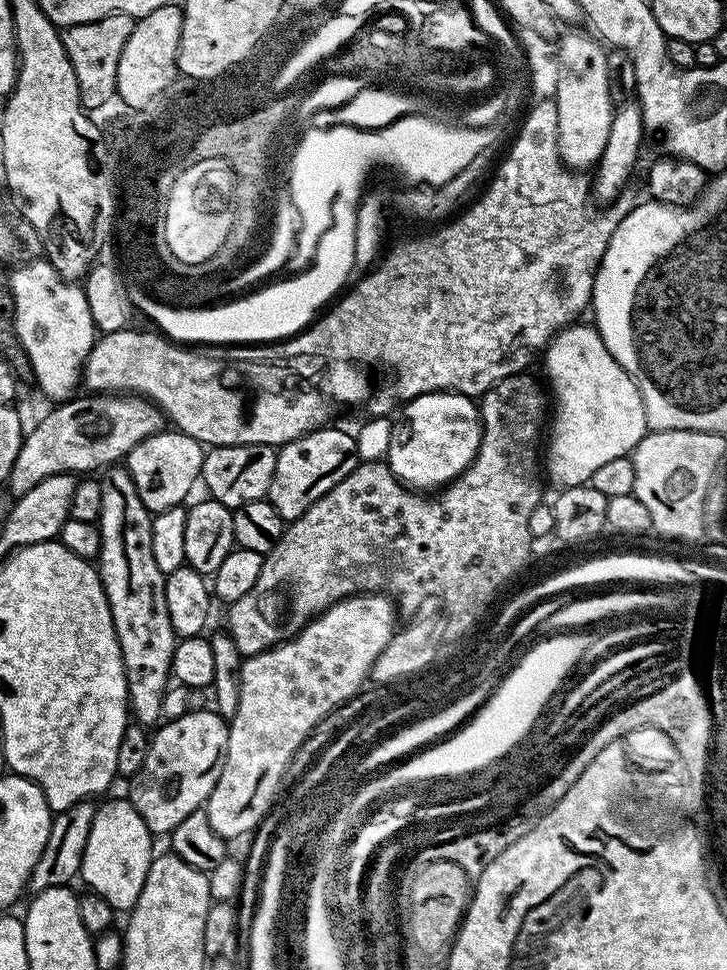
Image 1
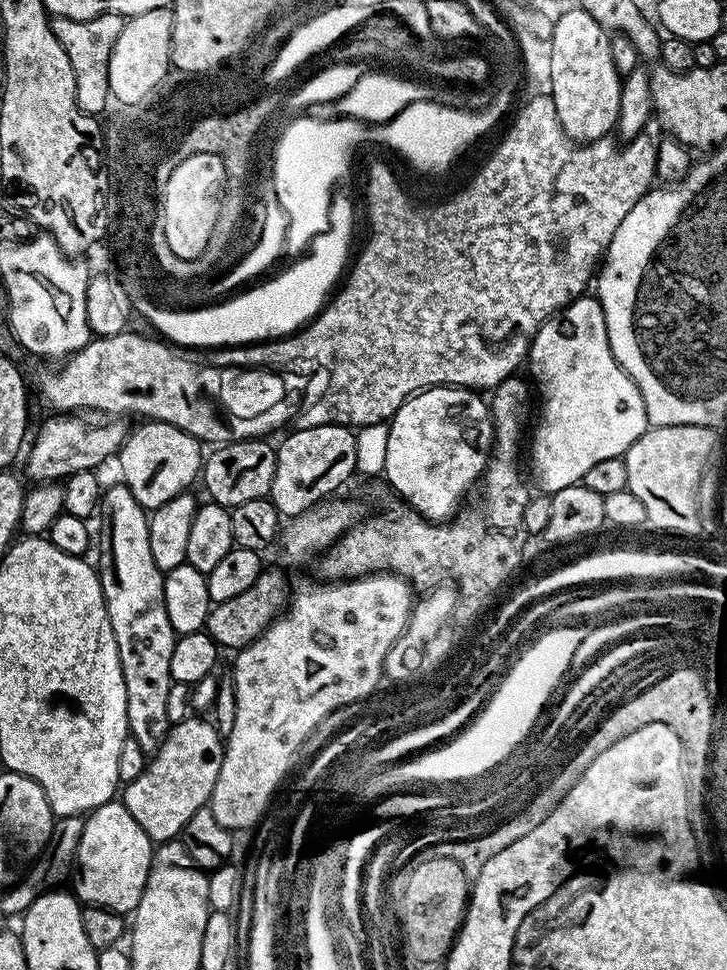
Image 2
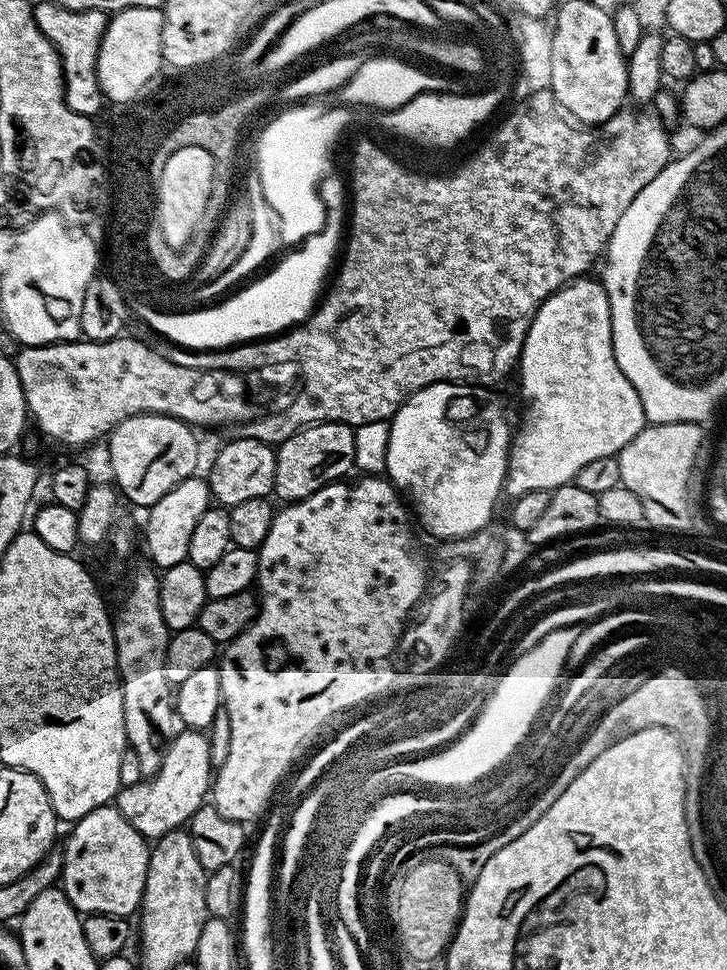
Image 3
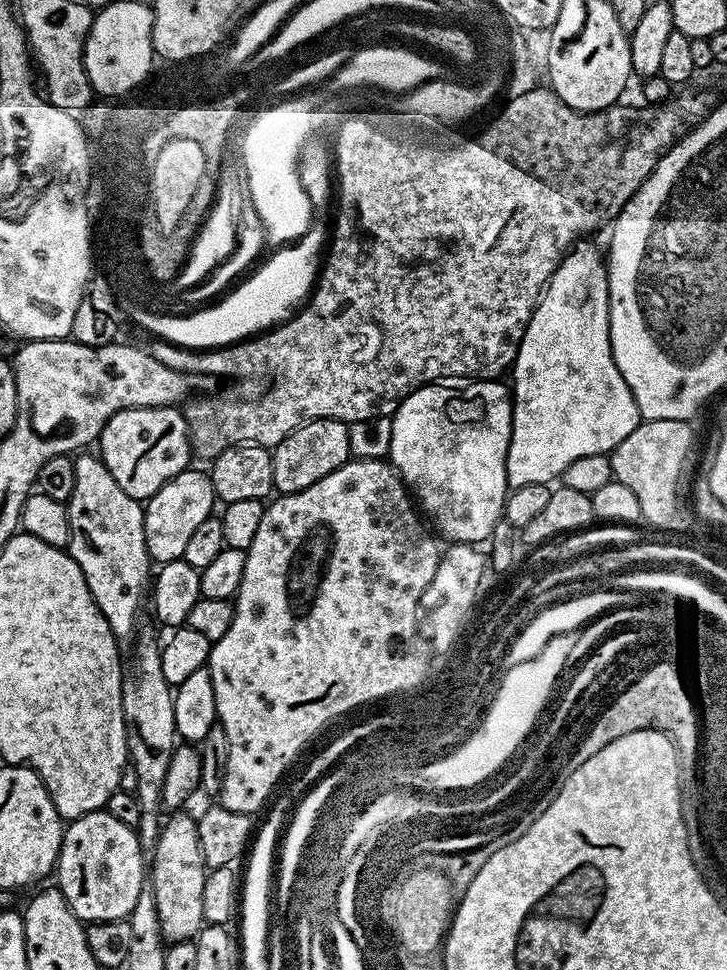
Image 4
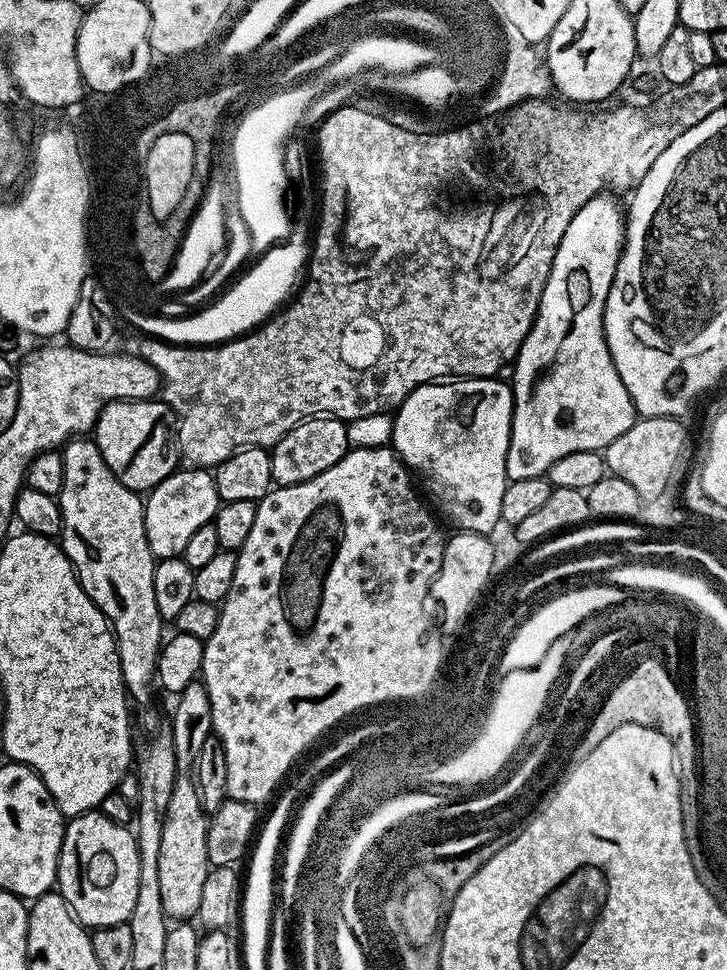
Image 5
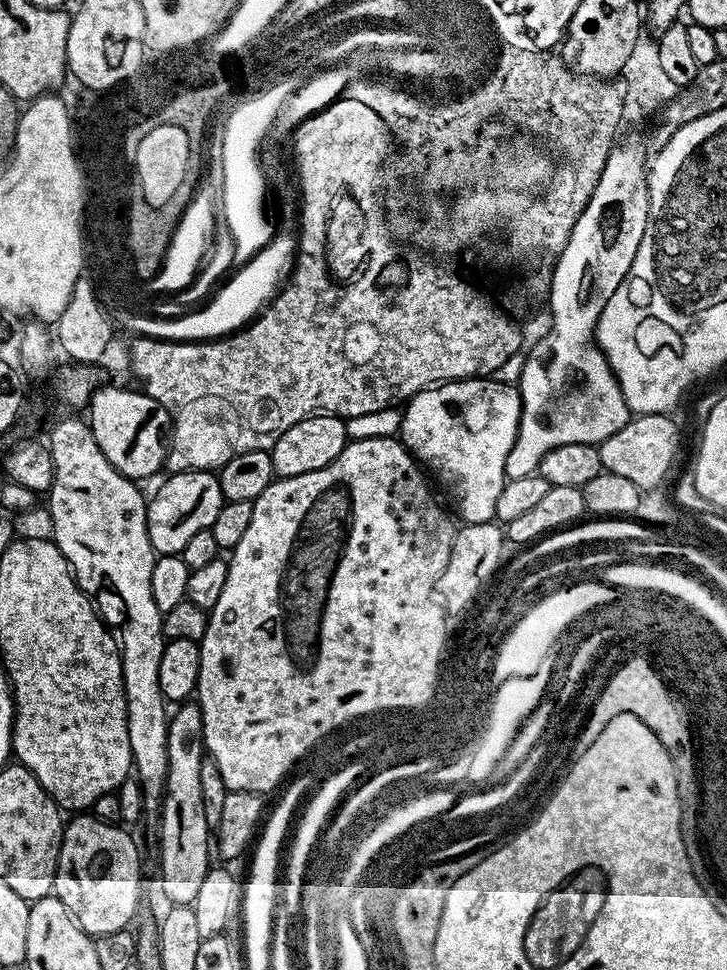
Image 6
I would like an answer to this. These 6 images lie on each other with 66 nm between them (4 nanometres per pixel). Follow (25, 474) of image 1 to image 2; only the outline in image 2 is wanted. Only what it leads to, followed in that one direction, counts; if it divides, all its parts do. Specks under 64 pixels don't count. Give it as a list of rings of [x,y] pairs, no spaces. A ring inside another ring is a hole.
[[[56,414],[53,420],[48,420],[36,432],[36,441],[31,444],[26,452],[26,460],[28,456],[28,476],[32,482],[52,482],[57,478],[66,478],[75,472],[82,470],[96,470],[99,469],[99,464],[103,462],[107,456],[115,457],[119,453],[120,448],[124,445],[124,439],[128,436],[130,428],[129,425],[120,423],[119,419],[112,418],[107,422],[108,424],[87,424],[83,420],[83,415],[80,414]]]

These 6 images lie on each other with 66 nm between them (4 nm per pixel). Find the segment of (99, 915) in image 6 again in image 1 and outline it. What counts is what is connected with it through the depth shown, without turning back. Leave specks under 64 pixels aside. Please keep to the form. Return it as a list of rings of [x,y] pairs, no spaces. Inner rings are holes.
[[[131,799],[108,800],[97,807],[90,834],[86,838],[86,850],[82,854],[79,879],[89,893],[101,896],[114,910],[130,910],[138,902],[138,894],[142,894],[142,886],[146,882],[146,874],[154,859],[152,852],[154,835],[142,822],[142,816],[132,805]]]

